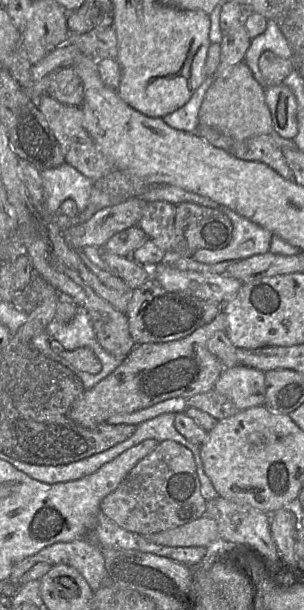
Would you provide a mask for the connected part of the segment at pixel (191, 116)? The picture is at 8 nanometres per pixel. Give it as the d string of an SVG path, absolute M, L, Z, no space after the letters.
M207 77L192 95L191 99L178 110L164 116L163 121L171 128L194 133L199 125L199 109L204 96L215 81L210 80L211 77Z

